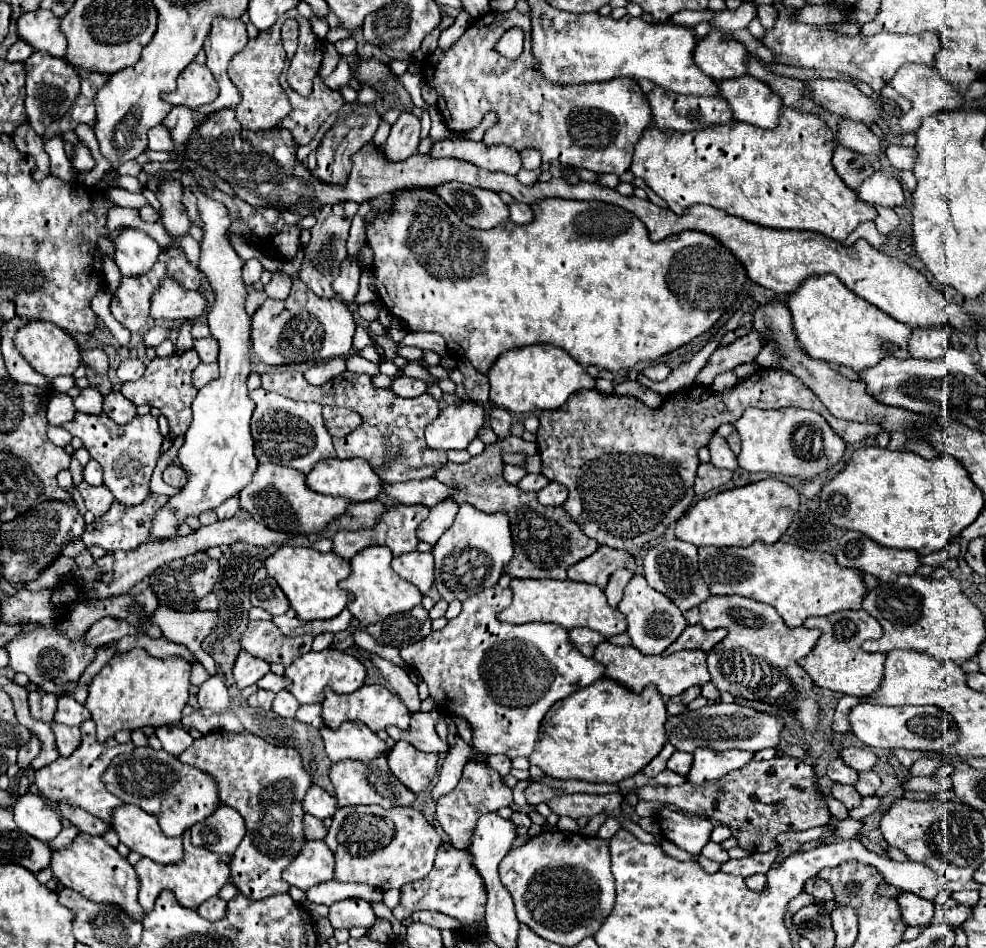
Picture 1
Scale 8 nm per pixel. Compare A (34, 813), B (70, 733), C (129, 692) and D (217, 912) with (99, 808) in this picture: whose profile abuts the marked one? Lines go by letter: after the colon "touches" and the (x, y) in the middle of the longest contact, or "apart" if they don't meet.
A: touches (43, 796)
B: touches (78, 746)
C: touches (96, 734)
D: apart

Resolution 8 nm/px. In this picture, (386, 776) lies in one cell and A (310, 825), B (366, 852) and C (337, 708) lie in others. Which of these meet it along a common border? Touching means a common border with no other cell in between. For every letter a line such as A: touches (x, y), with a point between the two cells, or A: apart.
A: apart
B: touches (375, 805)
C: apart

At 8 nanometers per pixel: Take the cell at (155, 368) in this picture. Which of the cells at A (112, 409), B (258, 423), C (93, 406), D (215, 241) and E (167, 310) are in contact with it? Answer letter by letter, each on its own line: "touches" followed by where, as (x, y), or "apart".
A: touches (127, 398)
B: apart
C: apart
D: touches (191, 411)
E: apart

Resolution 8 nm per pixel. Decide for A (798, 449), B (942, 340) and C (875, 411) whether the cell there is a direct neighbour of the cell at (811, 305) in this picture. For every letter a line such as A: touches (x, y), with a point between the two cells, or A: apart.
A: apart
B: touches (908, 342)
C: touches (800, 344)

